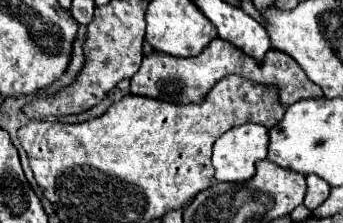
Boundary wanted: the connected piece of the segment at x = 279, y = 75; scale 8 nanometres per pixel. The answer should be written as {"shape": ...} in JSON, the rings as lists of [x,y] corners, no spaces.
{"shape":[[[214,39],[198,57],[188,57],[180,59],[174,55],[164,55],[158,51],[152,51],[150,55],[144,57],[138,73],[130,79],[130,93],[134,95],[144,95],[152,99],[162,99],[168,103],[202,103],[208,95],[208,91],[226,75],[240,75],[256,85],[266,85],[266,87],[276,87],[278,89],[278,101],[282,107],[288,107],[296,101],[302,99],[320,99],[322,89],[312,83],[306,73],[300,69],[300,65],[294,59],[288,59],[288,55],[282,55],[280,51],[268,51],[262,61],[256,61],[244,51],[240,51],[236,45],[224,41],[224,39]]]}

